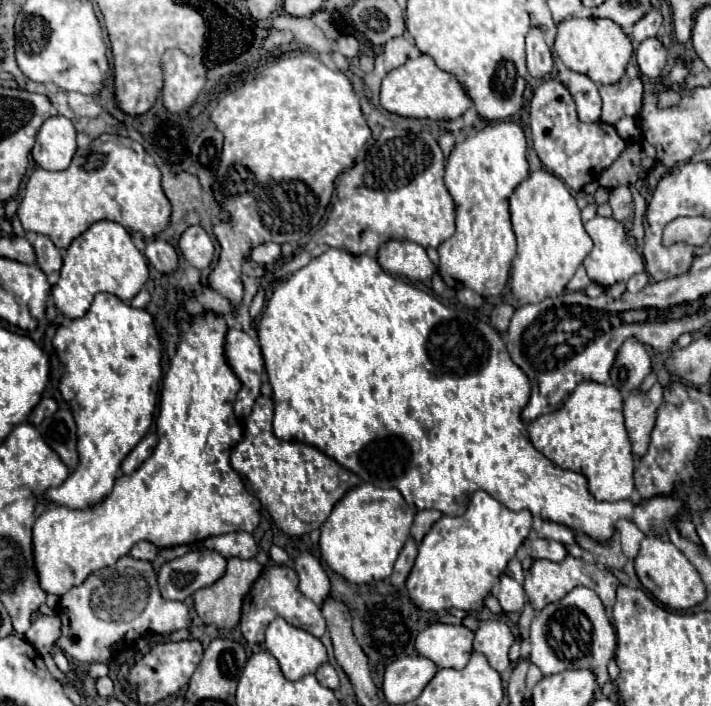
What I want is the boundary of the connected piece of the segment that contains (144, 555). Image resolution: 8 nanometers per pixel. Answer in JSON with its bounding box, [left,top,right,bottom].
[130,541,160,561]

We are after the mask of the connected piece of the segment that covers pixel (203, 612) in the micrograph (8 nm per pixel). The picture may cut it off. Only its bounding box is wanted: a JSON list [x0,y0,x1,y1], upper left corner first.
[194,559,262,629]

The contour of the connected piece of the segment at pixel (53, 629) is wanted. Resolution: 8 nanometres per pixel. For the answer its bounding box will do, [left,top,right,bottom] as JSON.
[24,615,60,655]

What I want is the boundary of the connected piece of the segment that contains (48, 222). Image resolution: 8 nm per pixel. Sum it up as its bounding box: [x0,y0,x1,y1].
[18,135,172,249]

